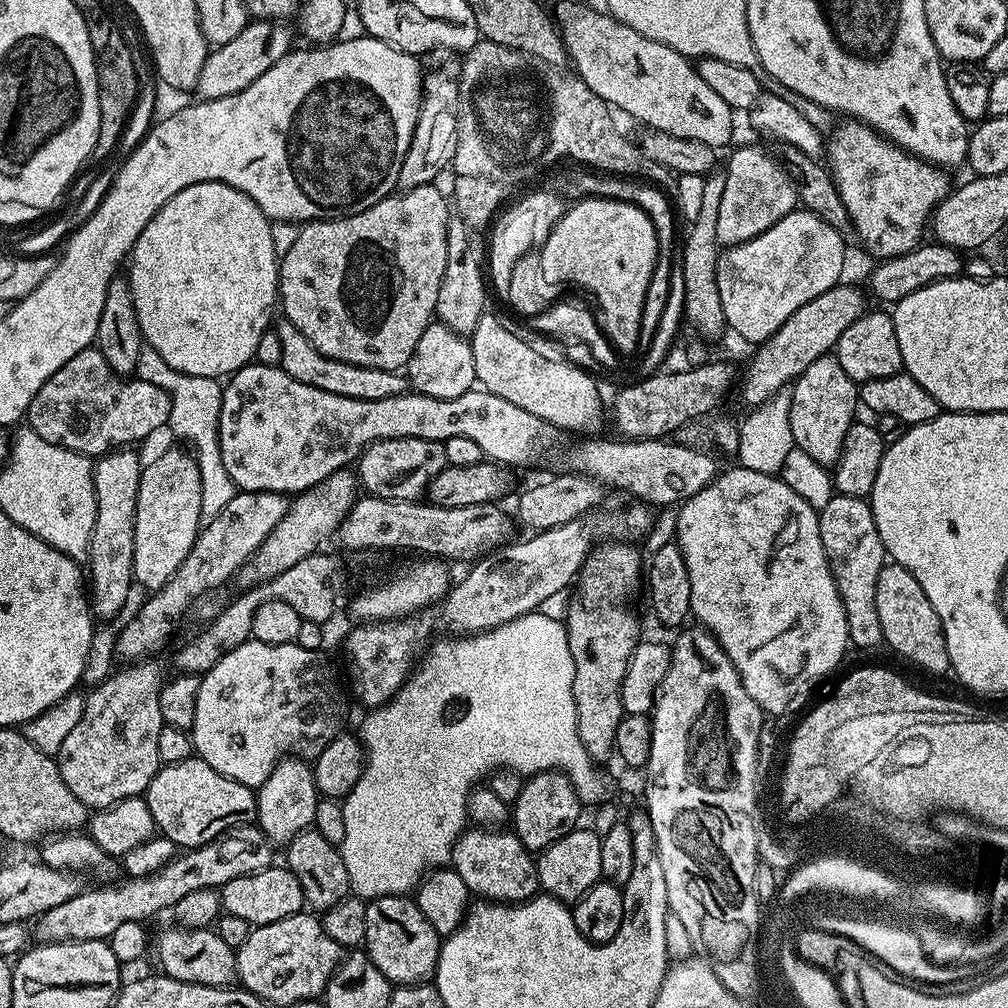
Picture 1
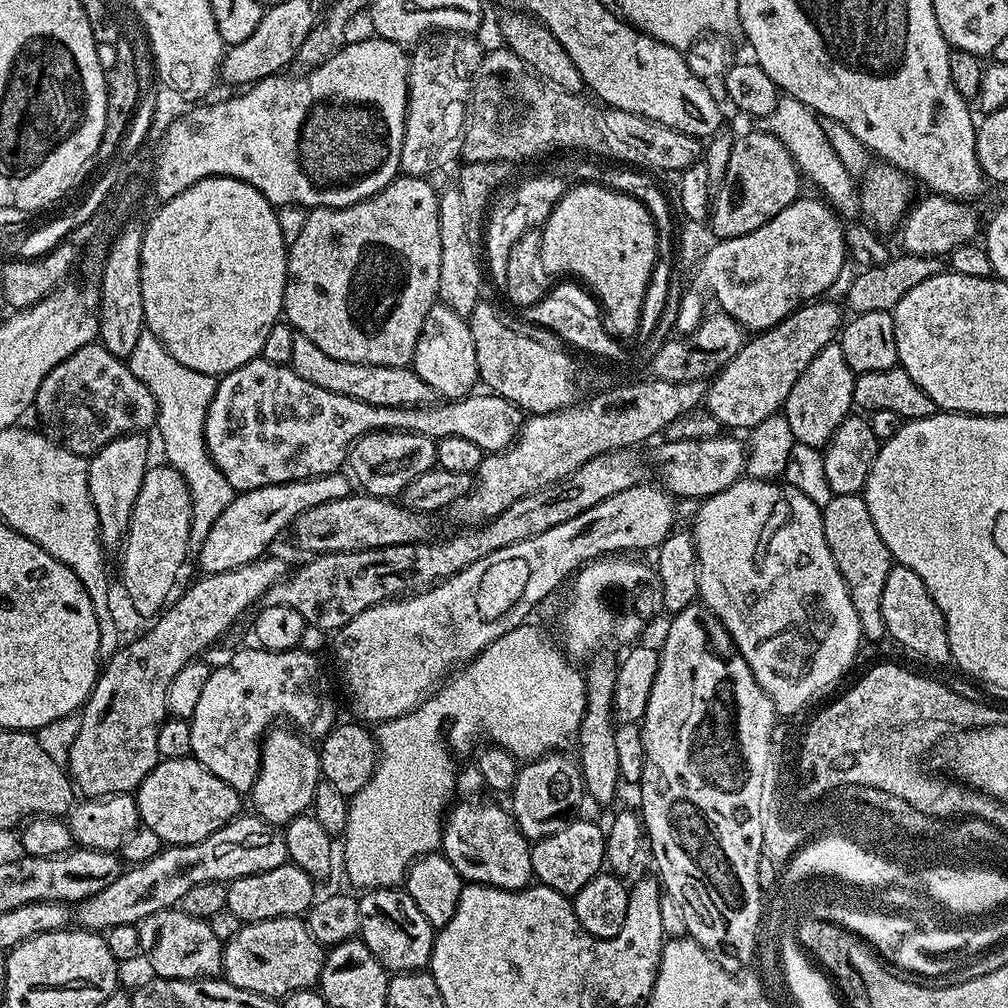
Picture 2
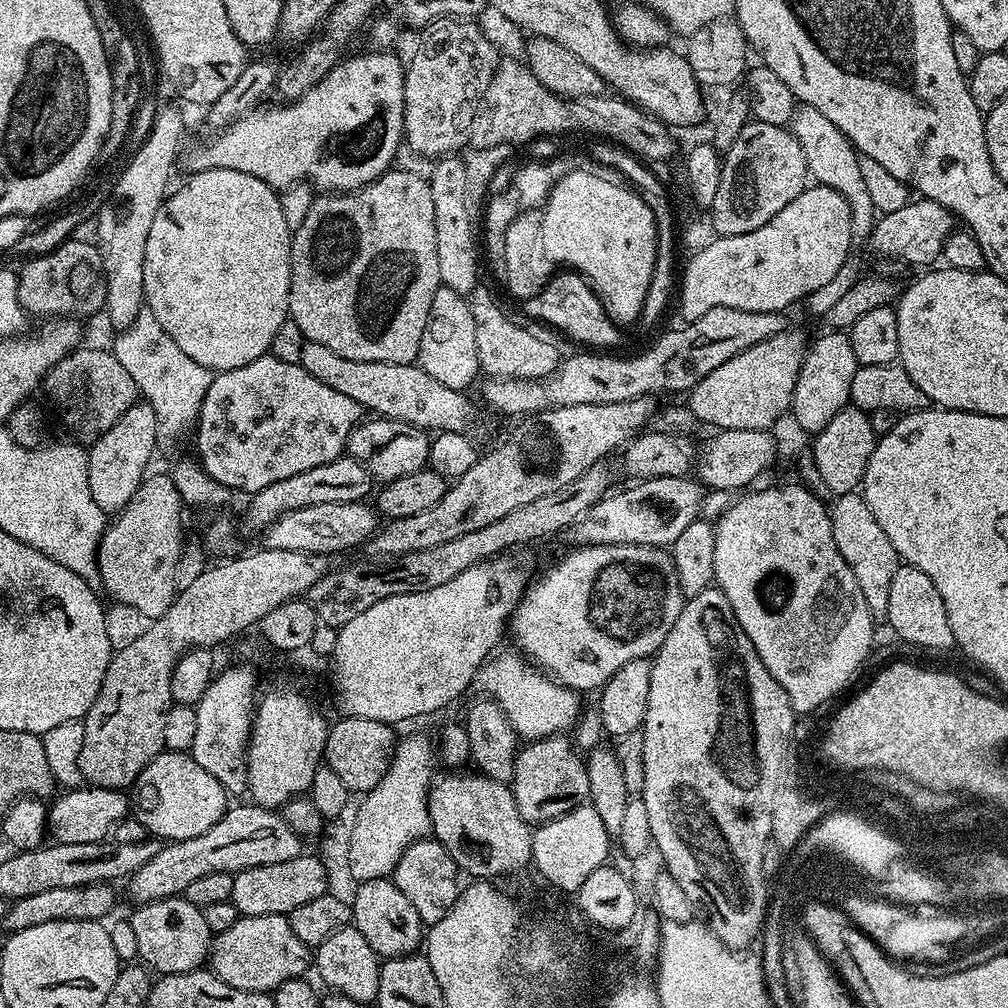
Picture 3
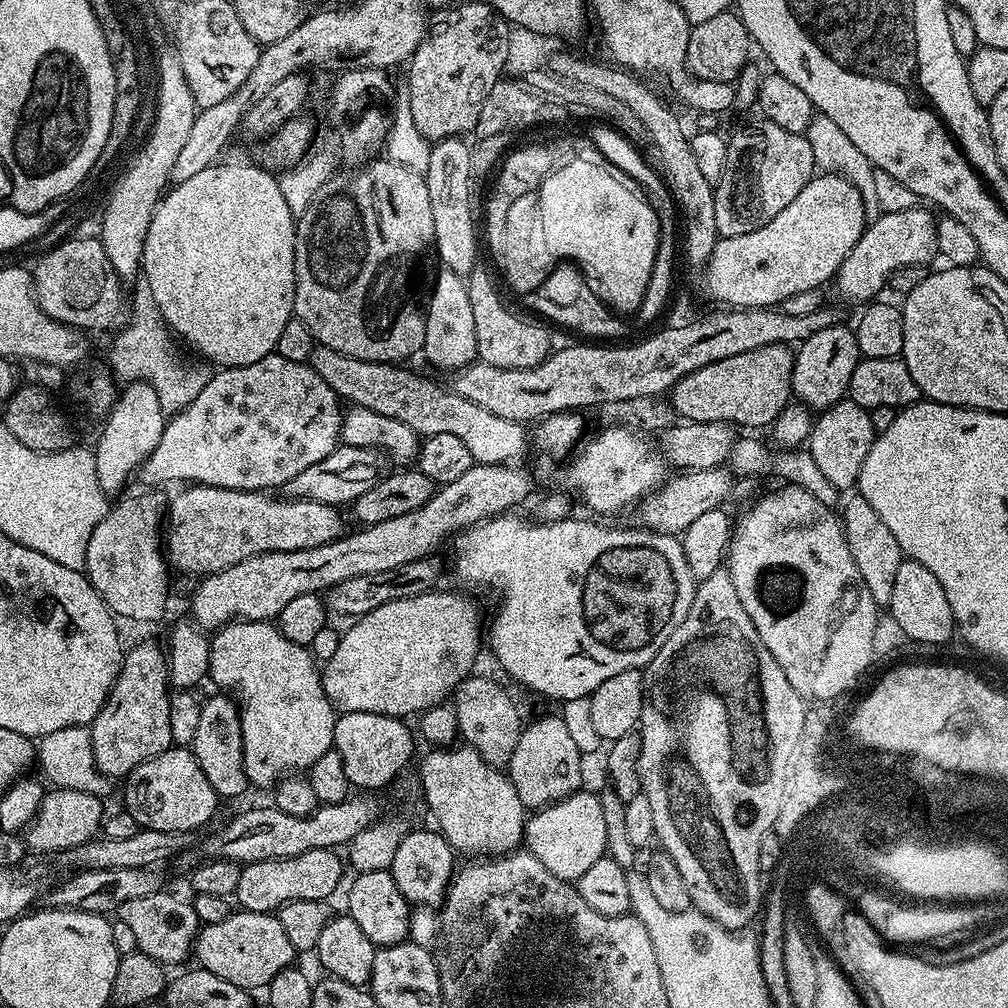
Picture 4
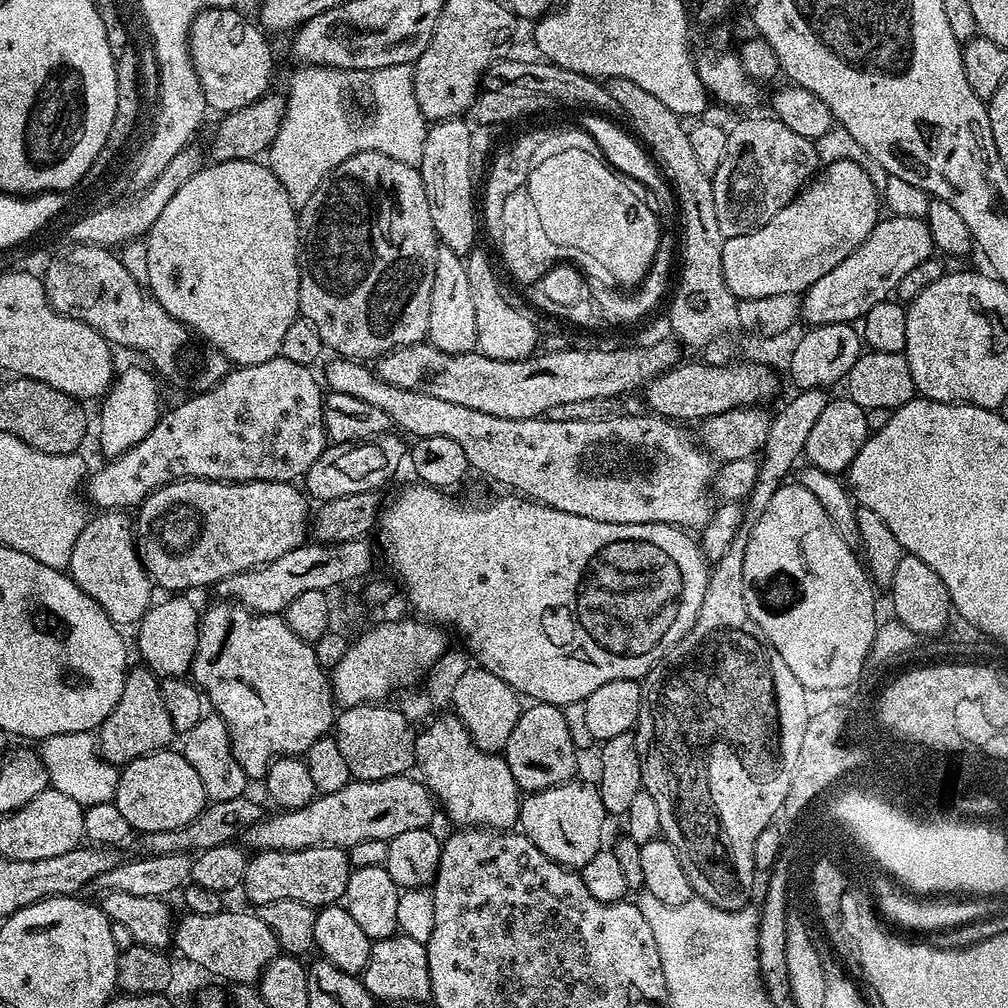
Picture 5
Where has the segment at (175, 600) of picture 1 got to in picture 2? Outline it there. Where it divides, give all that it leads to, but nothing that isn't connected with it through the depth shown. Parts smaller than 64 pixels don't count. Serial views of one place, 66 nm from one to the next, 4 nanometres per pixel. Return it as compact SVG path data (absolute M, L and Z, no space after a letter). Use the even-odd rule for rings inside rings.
M338 471L309 480L271 484L236 494L210 527L198 559L199 571L204 574L225 572L261 559L271 549L268 547L279 538L280 531L287 524L288 527L295 525L303 512L326 502L341 500L353 495L353 492L353 481L343 471Z

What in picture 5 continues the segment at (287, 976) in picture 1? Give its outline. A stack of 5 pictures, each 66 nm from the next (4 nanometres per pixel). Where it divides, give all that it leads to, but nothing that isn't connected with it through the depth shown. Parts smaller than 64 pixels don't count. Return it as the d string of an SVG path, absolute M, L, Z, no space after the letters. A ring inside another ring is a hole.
M255 911L231 912L194 916L184 914L174 924L174 948L179 955L198 962L209 977L228 980L229 985L253 984L259 981L269 962L278 954L274 930Z

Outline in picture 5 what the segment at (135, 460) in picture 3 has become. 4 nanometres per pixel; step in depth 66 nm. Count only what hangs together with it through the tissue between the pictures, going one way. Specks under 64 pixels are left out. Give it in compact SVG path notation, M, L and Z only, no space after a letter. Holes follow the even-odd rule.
M124 368L121 372L119 369L111 388L99 401L100 448L108 458L121 456L138 442L142 442L142 438L146 438L146 434L150 434L150 430L154 430L160 420L160 388L156 385L157 377L149 372L144 368Z

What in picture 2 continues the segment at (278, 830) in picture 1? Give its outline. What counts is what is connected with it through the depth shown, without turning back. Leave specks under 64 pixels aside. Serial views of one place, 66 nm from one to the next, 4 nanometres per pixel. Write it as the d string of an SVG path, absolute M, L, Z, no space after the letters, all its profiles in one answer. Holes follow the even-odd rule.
M273 727L262 741L260 773L250 793L252 804L256 807L253 808L255 815L273 826L287 826L291 820L305 815L311 809L314 790L321 782L317 745L291 727Z

